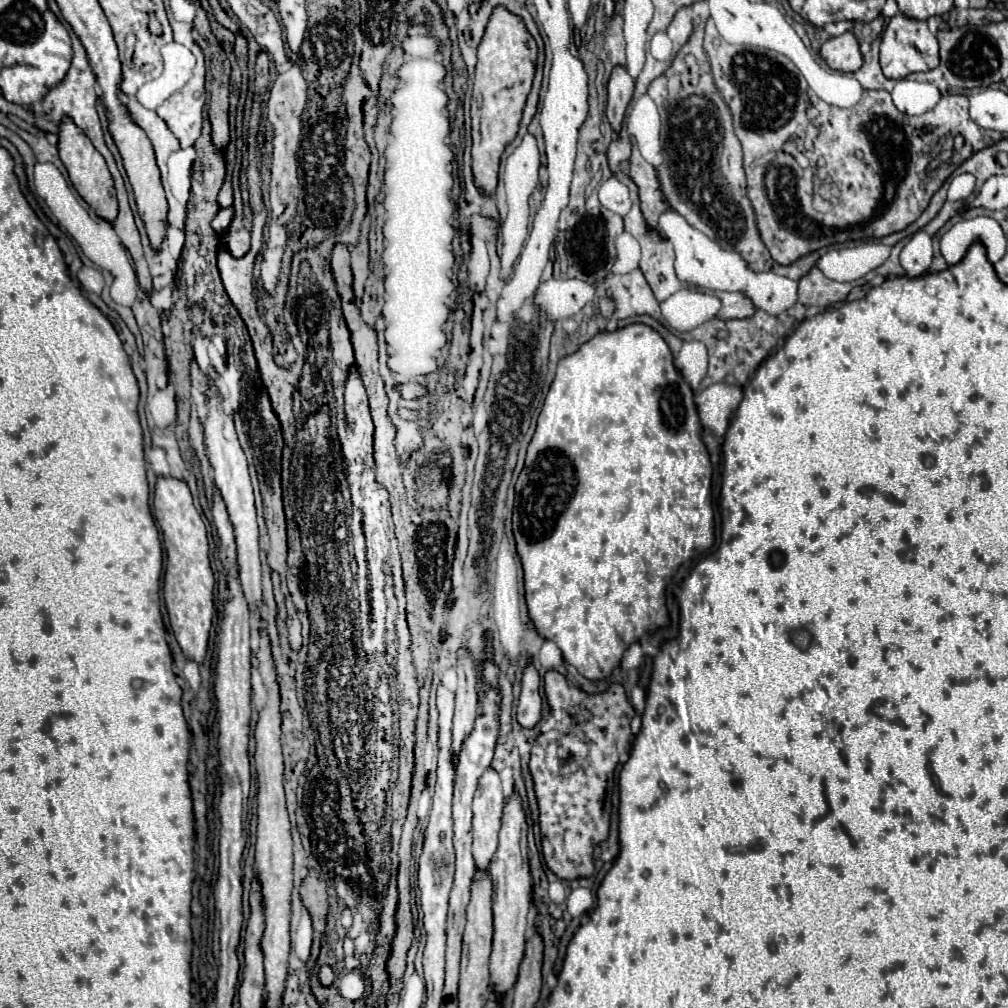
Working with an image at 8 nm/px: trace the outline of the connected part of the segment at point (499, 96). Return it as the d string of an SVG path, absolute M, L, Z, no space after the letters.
M496 6L478 46L478 64L472 88L472 172L476 186L490 194L494 194L498 184L500 156L518 132L522 108L534 80L534 66L536 40L528 32L524 20L508 12L504 6Z

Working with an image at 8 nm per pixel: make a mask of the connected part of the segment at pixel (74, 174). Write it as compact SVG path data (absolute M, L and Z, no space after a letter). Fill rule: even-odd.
M64 122L64 126L60 126L58 138L60 138L58 142L60 160L70 174L72 186L84 198L84 202L96 212L96 216L112 224L118 216L118 200L116 200L114 180L106 168L102 154L92 146L92 142L88 142L88 138L84 138L84 134L80 134L80 130L76 130L76 126L72 126L72 122Z

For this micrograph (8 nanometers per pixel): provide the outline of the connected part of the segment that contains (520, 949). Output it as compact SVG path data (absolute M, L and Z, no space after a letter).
M514 790L504 804L502 812L502 828L500 828L500 842L498 850L492 856L488 866L494 894L492 894L492 910L494 910L494 944L490 956L490 978L492 988L506 996L506 992L514 986L518 964L524 956L524 942L526 942L526 926L528 926L528 910L530 910L530 894L532 894L532 876L528 866L528 822L526 812L522 808L522 800Z

